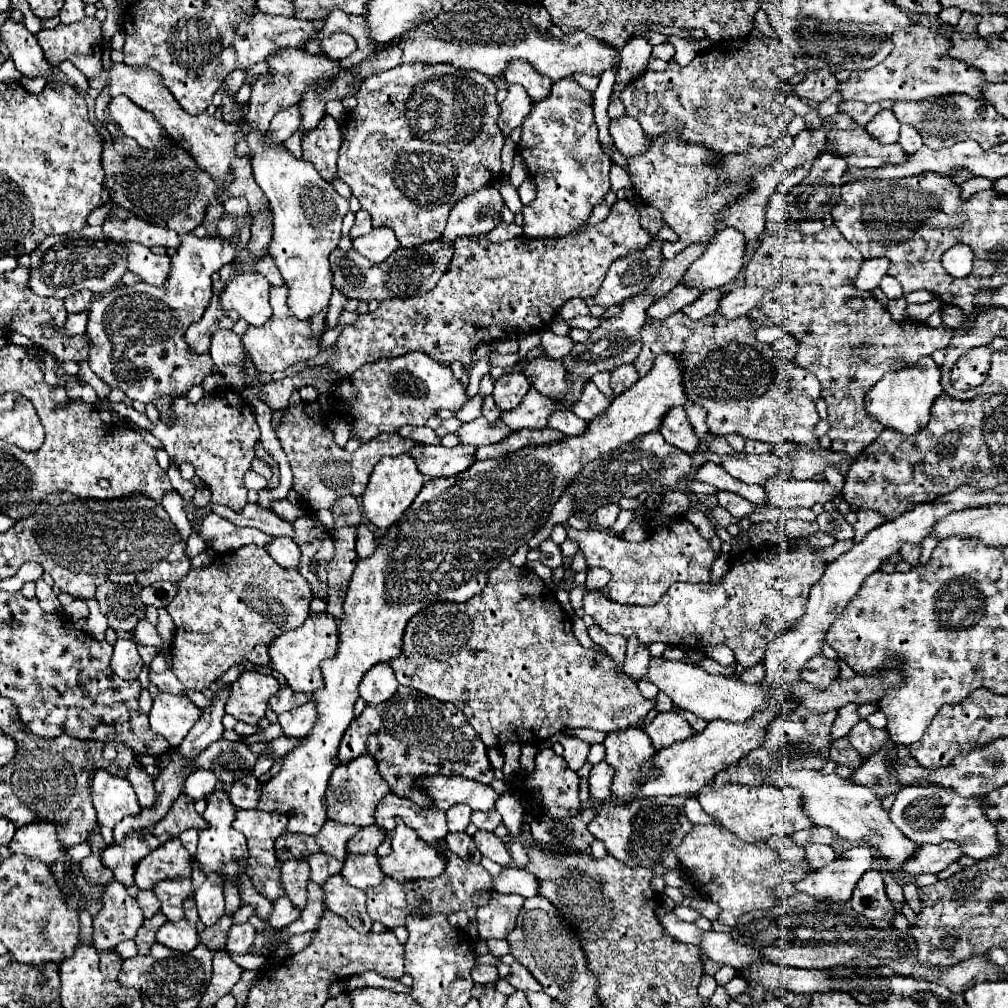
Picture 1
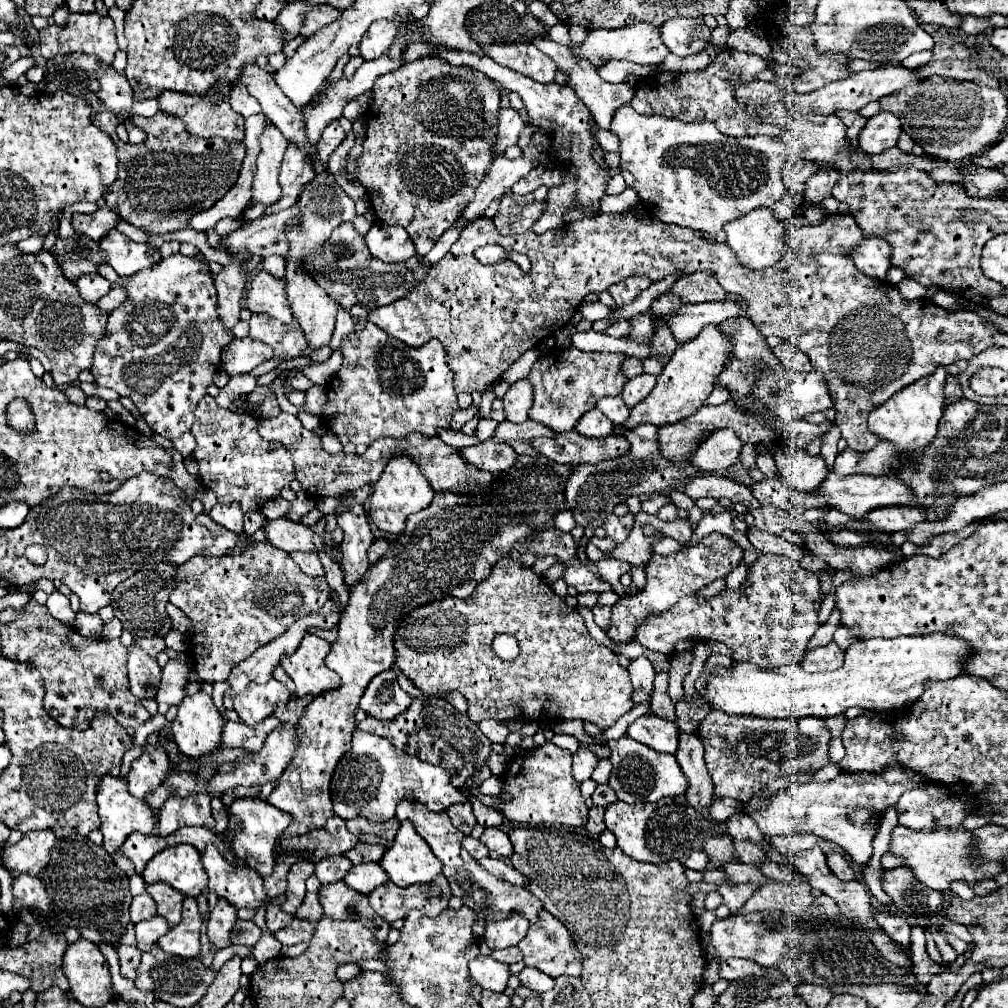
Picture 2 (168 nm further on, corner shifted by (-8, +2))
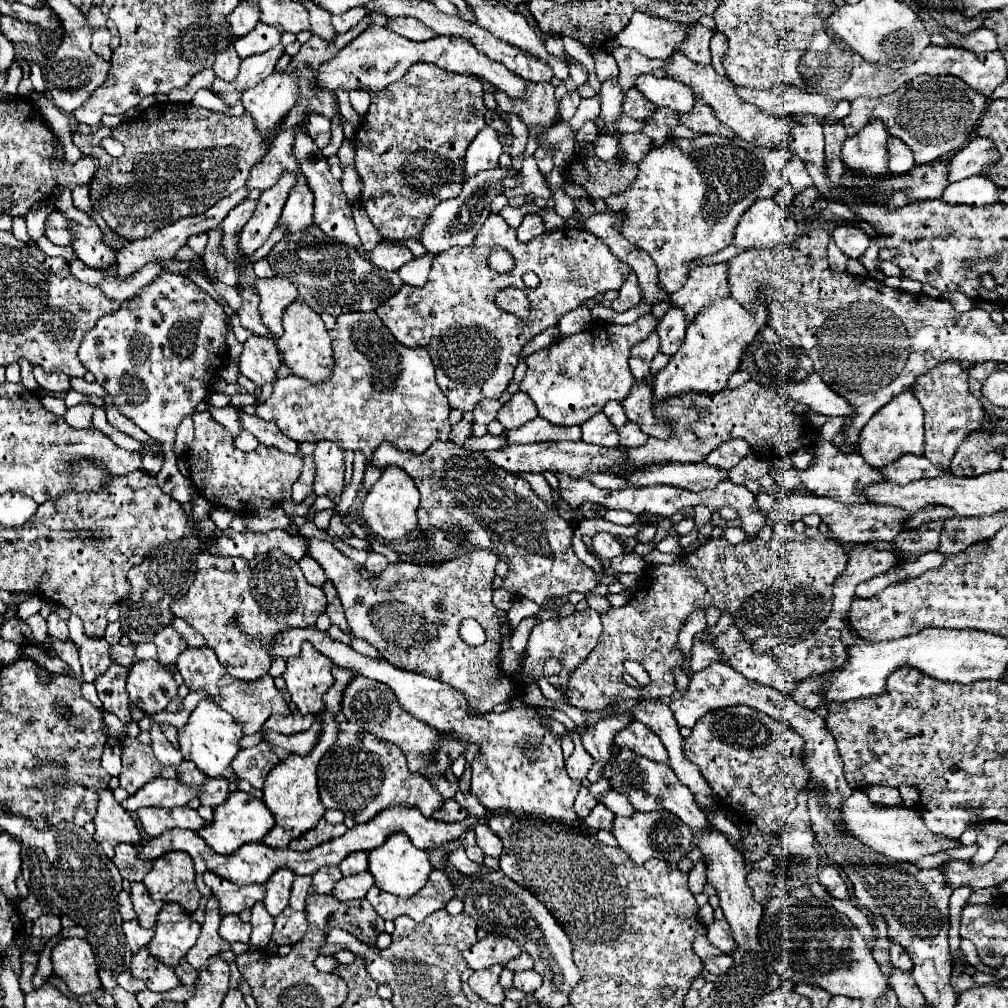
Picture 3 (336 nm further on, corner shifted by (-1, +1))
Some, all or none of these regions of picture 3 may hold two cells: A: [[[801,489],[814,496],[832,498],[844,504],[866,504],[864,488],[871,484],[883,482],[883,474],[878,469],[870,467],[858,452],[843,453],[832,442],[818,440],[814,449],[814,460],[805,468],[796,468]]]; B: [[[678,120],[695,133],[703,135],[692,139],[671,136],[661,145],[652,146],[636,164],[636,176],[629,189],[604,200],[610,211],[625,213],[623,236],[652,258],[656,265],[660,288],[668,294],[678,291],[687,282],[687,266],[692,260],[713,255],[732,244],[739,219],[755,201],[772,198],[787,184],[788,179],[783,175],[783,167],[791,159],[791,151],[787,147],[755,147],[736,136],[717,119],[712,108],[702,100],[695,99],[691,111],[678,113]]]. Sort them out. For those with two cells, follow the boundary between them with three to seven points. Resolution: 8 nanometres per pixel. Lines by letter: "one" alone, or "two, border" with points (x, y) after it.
A: one
B: two, border (703, 134), (711, 133), (726, 137), (735, 136)

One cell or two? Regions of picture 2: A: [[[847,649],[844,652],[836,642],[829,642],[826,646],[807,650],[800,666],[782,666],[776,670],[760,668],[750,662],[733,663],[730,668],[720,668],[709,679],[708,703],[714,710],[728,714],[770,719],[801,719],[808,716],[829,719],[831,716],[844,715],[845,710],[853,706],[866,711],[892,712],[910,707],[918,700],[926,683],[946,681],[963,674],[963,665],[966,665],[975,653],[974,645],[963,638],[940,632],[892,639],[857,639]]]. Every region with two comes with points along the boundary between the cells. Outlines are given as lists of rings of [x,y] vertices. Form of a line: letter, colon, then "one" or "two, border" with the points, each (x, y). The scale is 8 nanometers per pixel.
A: two, border (845, 652), (841, 664), (837, 668), (828, 671), (809, 672), (805, 671), (801, 665)

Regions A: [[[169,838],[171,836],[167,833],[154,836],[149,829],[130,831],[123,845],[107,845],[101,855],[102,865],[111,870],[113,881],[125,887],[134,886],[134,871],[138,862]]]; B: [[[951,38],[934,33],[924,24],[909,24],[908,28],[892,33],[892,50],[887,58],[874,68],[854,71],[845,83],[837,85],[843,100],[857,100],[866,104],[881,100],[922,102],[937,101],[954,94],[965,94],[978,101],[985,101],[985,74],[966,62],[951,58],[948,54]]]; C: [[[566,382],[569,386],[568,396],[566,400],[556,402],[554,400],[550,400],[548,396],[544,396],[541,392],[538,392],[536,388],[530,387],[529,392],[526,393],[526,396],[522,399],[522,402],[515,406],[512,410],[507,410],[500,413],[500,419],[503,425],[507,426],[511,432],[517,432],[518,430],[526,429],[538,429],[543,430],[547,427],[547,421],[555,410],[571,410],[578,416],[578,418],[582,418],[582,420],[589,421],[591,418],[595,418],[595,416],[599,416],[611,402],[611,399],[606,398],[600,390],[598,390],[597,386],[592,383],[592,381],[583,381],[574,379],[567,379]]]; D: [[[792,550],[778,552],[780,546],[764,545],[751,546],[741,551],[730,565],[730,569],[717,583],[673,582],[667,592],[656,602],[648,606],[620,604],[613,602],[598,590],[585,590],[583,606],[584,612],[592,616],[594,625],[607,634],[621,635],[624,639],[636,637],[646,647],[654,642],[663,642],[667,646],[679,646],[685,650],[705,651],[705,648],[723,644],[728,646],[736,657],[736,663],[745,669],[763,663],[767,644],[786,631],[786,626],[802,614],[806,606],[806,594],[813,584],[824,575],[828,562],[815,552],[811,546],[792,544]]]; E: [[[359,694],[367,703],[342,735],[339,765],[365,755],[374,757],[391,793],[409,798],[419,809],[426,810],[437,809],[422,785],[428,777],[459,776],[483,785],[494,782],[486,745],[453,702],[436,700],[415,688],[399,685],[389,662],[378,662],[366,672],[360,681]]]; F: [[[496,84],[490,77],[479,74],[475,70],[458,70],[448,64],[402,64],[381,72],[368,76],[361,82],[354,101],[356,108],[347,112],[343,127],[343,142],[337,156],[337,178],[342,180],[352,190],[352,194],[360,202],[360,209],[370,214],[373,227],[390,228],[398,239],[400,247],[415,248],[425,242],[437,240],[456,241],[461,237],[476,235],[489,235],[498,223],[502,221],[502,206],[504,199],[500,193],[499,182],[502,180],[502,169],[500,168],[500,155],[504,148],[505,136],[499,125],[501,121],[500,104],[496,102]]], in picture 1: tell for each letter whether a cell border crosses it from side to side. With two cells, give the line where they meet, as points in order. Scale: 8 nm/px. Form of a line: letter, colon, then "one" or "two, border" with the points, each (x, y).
A: one
B: one
C: two, border (585, 381), (578, 397), (571, 404), (571, 409)
D: one
E: two, border (398, 684), (395, 691), (384, 701), (375, 704), (367, 703)
F: two, border (498, 182), (493, 181), (481, 185), (464, 195), (449, 212), (441, 237)

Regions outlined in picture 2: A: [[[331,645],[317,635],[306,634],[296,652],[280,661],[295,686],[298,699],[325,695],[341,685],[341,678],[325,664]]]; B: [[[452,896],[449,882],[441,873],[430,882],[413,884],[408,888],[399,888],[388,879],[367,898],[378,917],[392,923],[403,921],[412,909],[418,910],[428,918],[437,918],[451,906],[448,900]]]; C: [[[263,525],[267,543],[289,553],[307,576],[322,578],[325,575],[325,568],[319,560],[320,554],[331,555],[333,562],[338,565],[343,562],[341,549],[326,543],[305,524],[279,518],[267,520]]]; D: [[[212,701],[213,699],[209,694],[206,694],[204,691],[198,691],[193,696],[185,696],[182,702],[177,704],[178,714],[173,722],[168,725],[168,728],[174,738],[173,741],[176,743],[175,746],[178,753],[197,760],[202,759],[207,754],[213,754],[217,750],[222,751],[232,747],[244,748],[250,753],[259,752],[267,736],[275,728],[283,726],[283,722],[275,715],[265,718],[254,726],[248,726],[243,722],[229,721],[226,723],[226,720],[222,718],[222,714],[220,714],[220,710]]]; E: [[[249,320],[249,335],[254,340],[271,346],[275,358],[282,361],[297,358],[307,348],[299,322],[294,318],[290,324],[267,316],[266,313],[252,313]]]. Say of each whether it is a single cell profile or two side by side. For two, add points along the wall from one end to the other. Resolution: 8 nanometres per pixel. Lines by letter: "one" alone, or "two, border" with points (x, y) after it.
A: one
B: one
C: two, border (289, 553), (299, 550), (313, 551), (319, 554)
D: two, border (227, 723), (222, 728), (218, 749)
E: one

